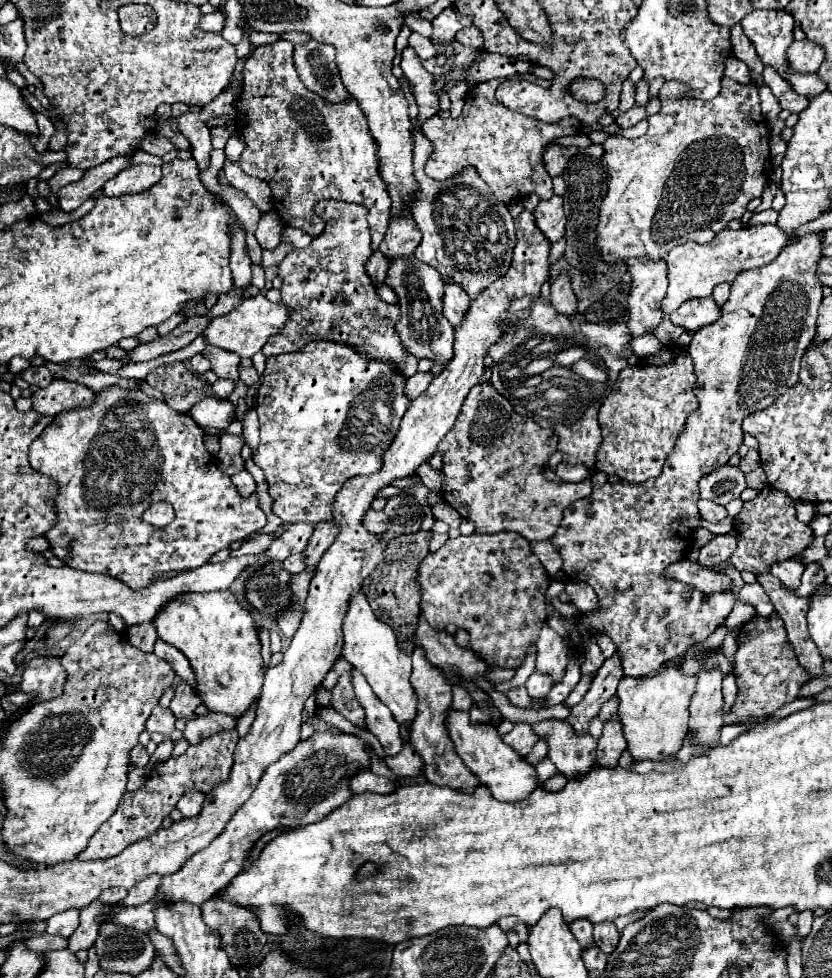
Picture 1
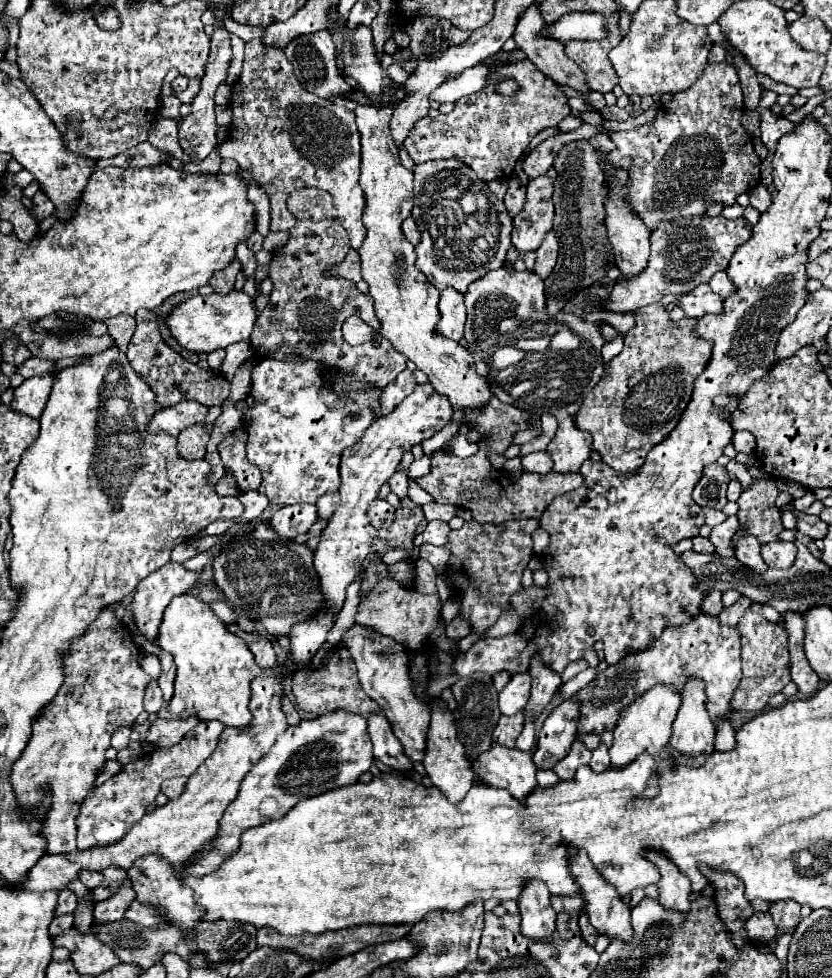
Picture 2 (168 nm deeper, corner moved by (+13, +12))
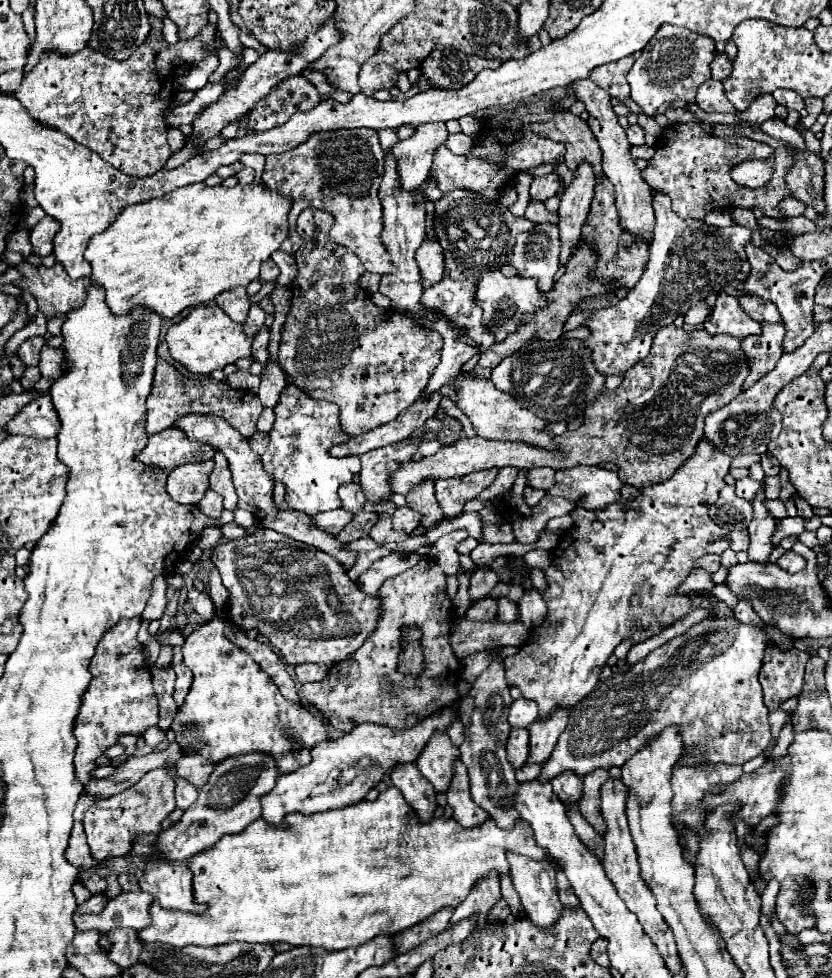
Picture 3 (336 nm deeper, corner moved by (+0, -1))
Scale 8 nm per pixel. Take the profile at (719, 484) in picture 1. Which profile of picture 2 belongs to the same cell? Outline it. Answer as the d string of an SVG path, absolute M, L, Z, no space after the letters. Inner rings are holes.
M719 463L707 465L703 469L699 483L695 485L695 491L693 491L695 503L701 505L701 507L721 509L727 503L725 491L727 491L729 481L731 481L729 471L723 465L719 465Z

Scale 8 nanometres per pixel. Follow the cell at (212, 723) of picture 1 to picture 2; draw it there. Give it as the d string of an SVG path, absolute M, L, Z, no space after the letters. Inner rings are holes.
M157 719L151 723L147 743L157 747L171 747L183 739L183 735L199 725L199 719Z

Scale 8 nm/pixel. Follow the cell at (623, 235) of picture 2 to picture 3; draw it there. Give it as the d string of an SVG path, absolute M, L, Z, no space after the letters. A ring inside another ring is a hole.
M590 78L588 80L578 80L572 84L576 90L576 98L586 104L586 110L590 114L588 126L594 132L600 150L602 150L602 160L604 160L604 176L614 184L616 190L616 208L620 212L620 224L626 228L630 234L642 238L644 242L652 242L652 228L654 228L654 212L652 212L652 194L650 186L644 182L640 170L636 168L632 156L630 156L630 142L626 138L624 128L618 124L618 116L612 110L610 104L610 94L602 88L598 88Z

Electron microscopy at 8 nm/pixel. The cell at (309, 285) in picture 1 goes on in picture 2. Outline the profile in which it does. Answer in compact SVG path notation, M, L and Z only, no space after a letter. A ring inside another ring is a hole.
M303 187L289 195L287 207L299 223L291 229L289 241L273 253L269 263L273 291L269 295L269 305L259 313L251 333L251 347L255 355L279 361L303 355L321 361L327 367L339 369L335 381L337 391L353 391L363 383L373 383L383 389L405 369L407 357L395 351L393 345L379 335L379 319L375 317L371 295L361 293L353 281L327 273L335 269L351 249L343 221L333 207L333 197L317 187ZM351 315L359 315L375 329L373 341L357 347L345 343L341 325Z

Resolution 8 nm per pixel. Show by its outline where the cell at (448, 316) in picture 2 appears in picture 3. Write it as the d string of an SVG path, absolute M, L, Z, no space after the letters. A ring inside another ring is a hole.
M413 315L415 319L421 321L426 327L442 334L444 338L444 348L442 348L442 358L440 358L440 364L436 368L436 372L432 374L426 390L422 396L430 396L432 392L438 392L442 386L450 384L454 380L454 376L458 376L462 372L462 366L474 356L478 354L478 346L468 346L460 340L460 332L454 332L452 330L452 324L448 324L448 320L440 318L437 321L428 321L420 319L417 315Z

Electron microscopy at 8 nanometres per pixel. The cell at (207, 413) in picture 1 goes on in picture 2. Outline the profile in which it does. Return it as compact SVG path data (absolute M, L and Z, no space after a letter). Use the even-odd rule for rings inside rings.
M187 401L187 403L177 403L175 407L167 407L163 411L159 411L157 415L153 415L153 419L147 425L149 433L157 433L157 431L167 431L171 435L177 435L181 429L205 421L209 413L209 407L203 407L201 403L195 401Z

